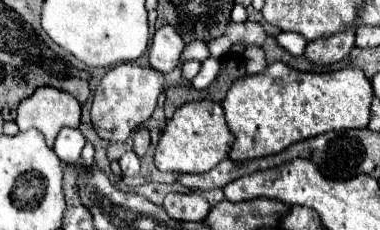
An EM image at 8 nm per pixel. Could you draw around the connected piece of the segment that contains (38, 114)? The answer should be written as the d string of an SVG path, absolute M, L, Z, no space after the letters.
M39 87L29 99L19 103L17 109L19 129L39 129L45 135L49 147L53 147L61 127L79 127L79 121L81 103L73 95L53 87Z

